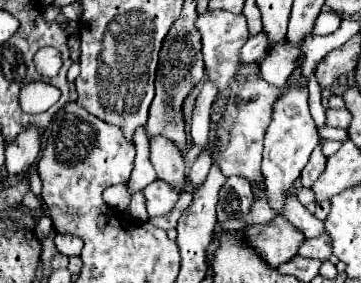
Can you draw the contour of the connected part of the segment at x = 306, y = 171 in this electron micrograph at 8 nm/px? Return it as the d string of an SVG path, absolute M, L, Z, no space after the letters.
M318 145L318 149L314 149L314 153L310 155L308 165L302 169L302 175L300 175L302 185L310 187L324 173L324 167L326 167L326 157L322 155L322 145Z

